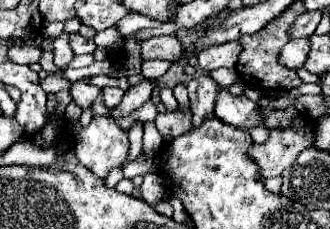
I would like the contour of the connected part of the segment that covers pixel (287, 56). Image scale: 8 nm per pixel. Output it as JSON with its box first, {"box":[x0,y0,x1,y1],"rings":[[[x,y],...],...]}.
{"box":[280,39,310,71],"rings":[[[292,39],[280,51],[280,65],[288,67],[292,71],[298,71],[304,67],[304,61],[308,59],[308,51],[310,51],[308,39]]]}

